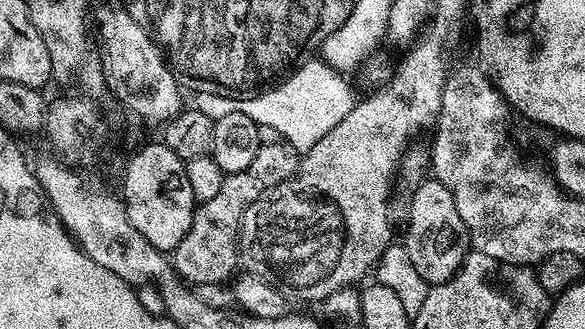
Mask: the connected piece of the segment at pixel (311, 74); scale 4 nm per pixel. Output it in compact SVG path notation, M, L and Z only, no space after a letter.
M310 59L275 86L256 94L227 97L215 95L208 89L198 90L193 107L213 120L225 114L247 115L256 125L275 128L293 149L304 153L313 143L328 138L334 125L353 110L355 96L346 81L324 61Z

